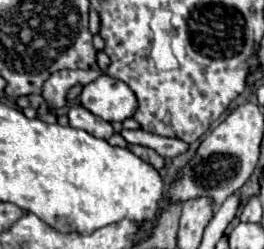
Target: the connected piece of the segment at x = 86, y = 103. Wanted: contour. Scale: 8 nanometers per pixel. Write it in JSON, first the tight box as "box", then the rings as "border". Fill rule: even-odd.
{"box":[80,74,136,122],"border":[[[106,74],[86,84],[80,100],[86,110],[108,122],[122,122],[124,118],[130,118],[136,110],[134,92],[124,82],[114,80]]]}

